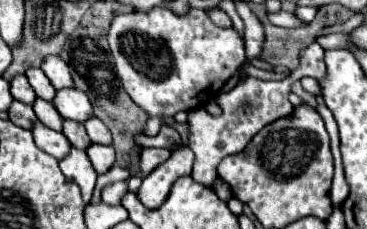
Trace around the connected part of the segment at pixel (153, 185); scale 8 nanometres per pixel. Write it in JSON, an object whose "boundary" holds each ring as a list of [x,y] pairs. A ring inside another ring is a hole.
{"boundary":[[[189,146],[175,148],[163,164],[159,164],[149,176],[143,178],[143,182],[137,190],[137,198],[141,200],[141,204],[147,208],[159,208],[165,202],[165,198],[169,196],[171,184],[179,176],[191,174],[193,160],[195,160],[195,156]]]}

